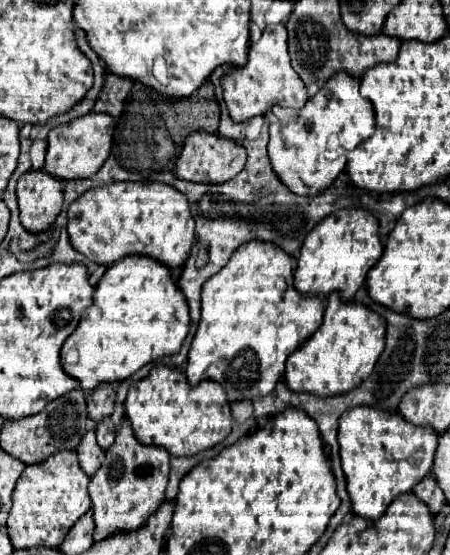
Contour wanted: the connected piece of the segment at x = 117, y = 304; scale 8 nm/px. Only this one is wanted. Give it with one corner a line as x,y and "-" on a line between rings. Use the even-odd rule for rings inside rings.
130,255
112,263
94,291
94,303
84,311
76,331
62,345
62,367
82,383
84,391
92,391
102,381
122,381
136,373
142,365
178,353
182,341
190,331
190,309
182,289
172,277
172,271
156,259
144,255

